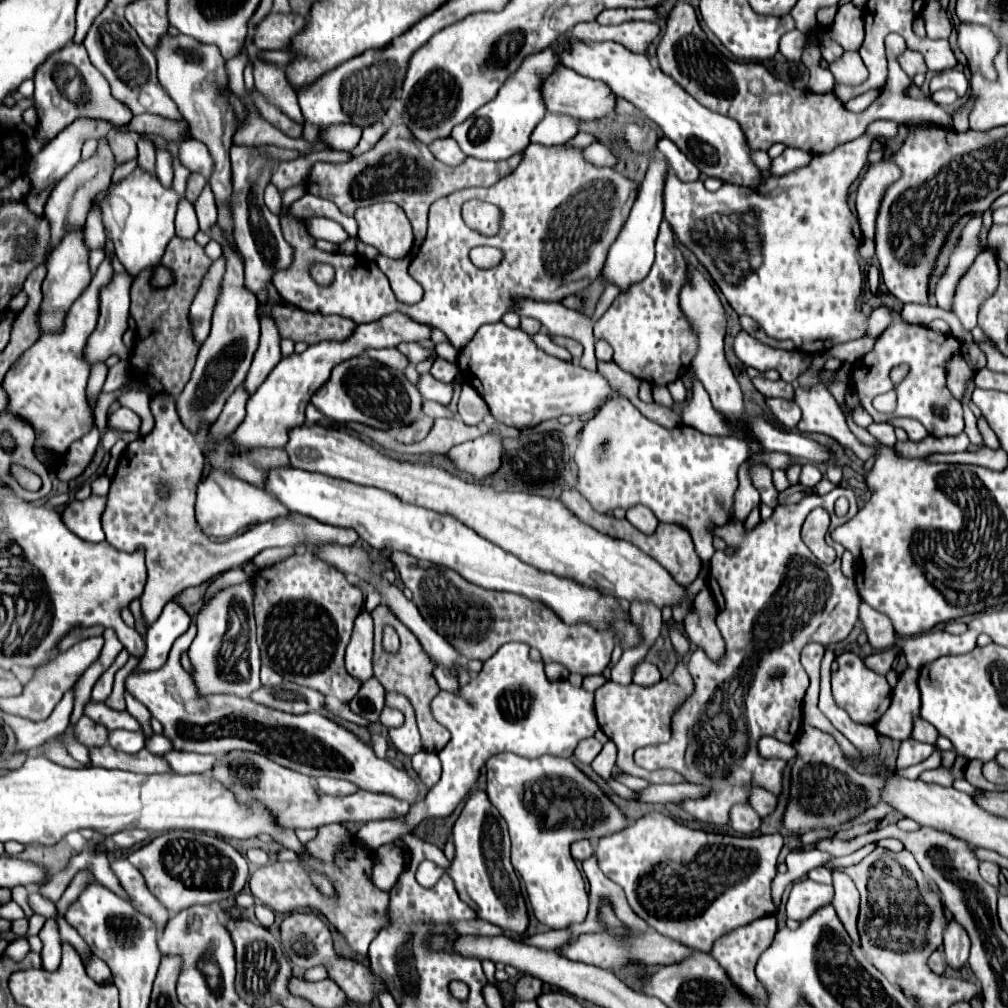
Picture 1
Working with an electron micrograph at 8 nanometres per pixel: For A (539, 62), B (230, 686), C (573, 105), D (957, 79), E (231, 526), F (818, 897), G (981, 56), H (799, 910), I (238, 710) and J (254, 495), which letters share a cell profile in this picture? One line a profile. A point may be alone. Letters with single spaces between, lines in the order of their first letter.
A
B
C
D
E J
F H
G
I

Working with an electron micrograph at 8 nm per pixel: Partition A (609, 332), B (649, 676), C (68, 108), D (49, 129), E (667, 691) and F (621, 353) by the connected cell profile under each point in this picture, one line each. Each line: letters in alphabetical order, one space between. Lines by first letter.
A F
B
C D
E

